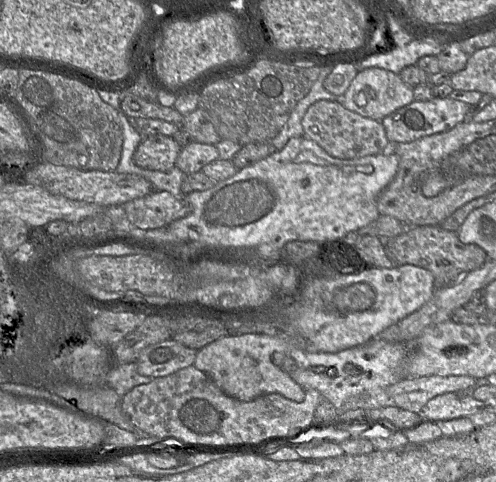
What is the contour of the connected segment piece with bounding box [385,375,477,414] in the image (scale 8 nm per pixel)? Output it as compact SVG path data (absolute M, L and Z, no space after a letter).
M422 376L405 378L388 386L385 391L399 407L418 414L418 410L430 399L445 393L469 392L477 379L471 376Z

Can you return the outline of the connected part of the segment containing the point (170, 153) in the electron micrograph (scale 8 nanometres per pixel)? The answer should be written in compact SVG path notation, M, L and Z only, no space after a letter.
M157 134L143 137L134 153L134 163L146 170L170 171L176 165L181 149L170 136Z

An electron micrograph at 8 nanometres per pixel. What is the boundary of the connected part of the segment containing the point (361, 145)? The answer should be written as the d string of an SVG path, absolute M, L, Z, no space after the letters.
M319 100L312 104L302 119L302 126L306 138L315 141L335 158L361 158L385 153L391 149L381 121L366 118L350 111L338 101Z

